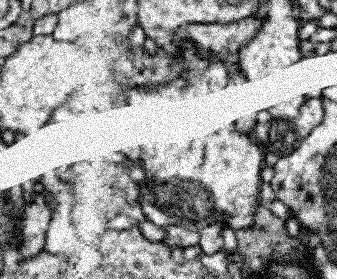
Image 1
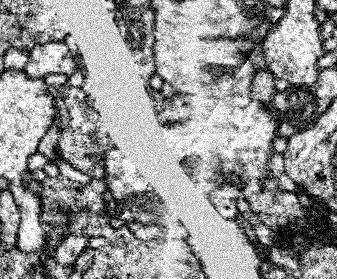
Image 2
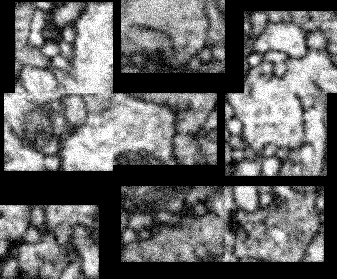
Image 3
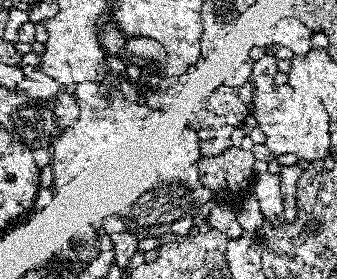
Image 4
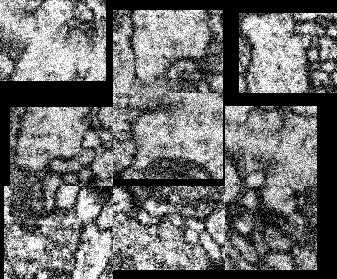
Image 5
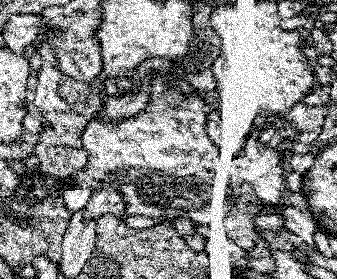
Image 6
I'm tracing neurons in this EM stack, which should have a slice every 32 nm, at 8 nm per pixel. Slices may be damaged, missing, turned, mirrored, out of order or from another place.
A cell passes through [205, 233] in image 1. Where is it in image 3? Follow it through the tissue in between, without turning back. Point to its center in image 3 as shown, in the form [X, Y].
[93, 257]

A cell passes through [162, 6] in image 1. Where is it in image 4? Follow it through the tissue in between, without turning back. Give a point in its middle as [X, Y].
[166, 10]

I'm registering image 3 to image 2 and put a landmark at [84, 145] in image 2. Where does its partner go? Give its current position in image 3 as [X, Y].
[190, 100]

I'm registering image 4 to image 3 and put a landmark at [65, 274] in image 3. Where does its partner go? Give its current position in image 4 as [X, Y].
[98, 261]

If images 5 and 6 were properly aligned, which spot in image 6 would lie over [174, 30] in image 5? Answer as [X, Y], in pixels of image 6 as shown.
[154, 27]

